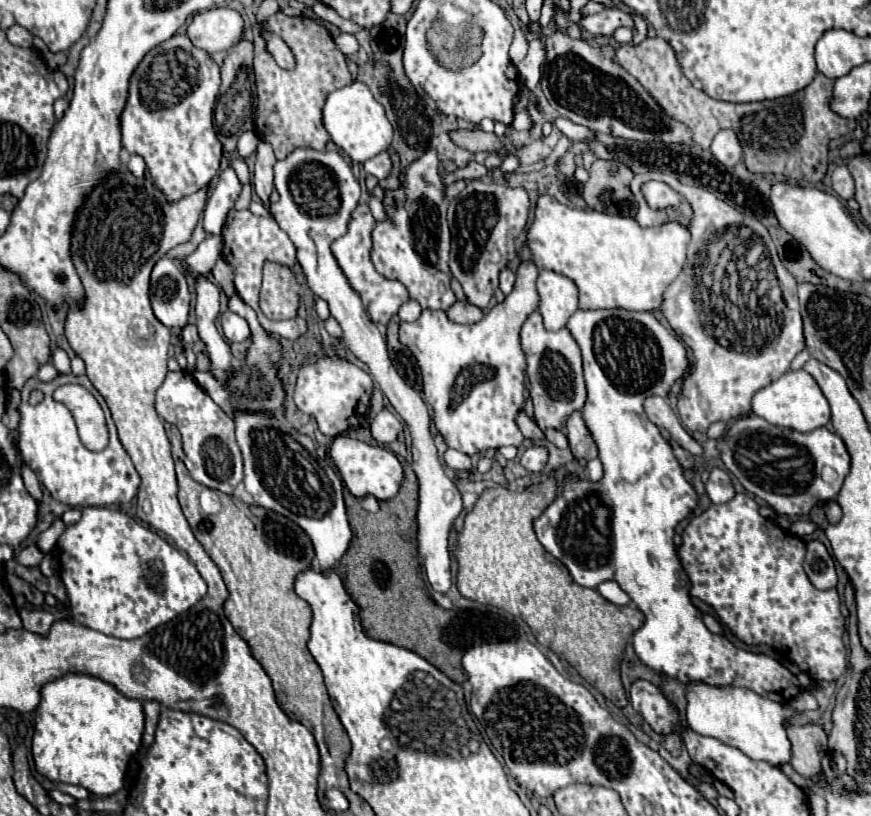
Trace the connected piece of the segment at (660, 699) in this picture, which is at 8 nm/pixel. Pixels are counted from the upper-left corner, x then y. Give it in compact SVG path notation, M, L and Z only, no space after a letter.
M636 681L630 689L630 703L656 733L670 733L678 729L678 713L666 701L662 691L652 683Z

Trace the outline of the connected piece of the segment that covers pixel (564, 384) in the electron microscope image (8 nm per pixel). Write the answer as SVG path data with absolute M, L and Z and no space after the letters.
M534 311L520 333L522 349L528 361L528 377L530 377L530 397L534 401L534 419L540 429L560 429L566 423L566 417L582 409L586 403L586 385L582 377L582 357L580 347L574 341L572 333L564 327L560 331L548 331L542 325L542 315Z

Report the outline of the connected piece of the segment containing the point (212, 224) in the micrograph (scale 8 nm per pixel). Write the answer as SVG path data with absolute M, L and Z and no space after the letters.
M228 167L228 169L220 171L220 175L214 183L214 189L208 195L206 209L204 209L202 225L204 225L206 233L210 233L210 235L220 235L222 233L228 211L234 207L234 201L238 199L240 189L242 189L242 185L240 185L234 169Z

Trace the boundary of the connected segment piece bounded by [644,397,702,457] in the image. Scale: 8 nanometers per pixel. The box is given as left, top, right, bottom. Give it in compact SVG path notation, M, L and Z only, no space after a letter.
M648 397L644 401L644 413L658 429L666 431L674 439L676 445L686 449L690 455L702 457L702 447L684 431L684 427L680 425L678 417L674 415L674 411L672 411L672 407L668 405L666 399L662 399L662 397Z

